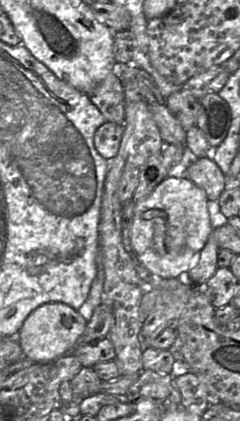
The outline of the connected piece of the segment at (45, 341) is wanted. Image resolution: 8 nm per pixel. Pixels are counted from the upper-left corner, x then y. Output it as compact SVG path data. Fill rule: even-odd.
M48 302L33 310L18 331L18 341L26 358L36 363L48 363L65 355L84 333L87 320L79 311L61 302Z

